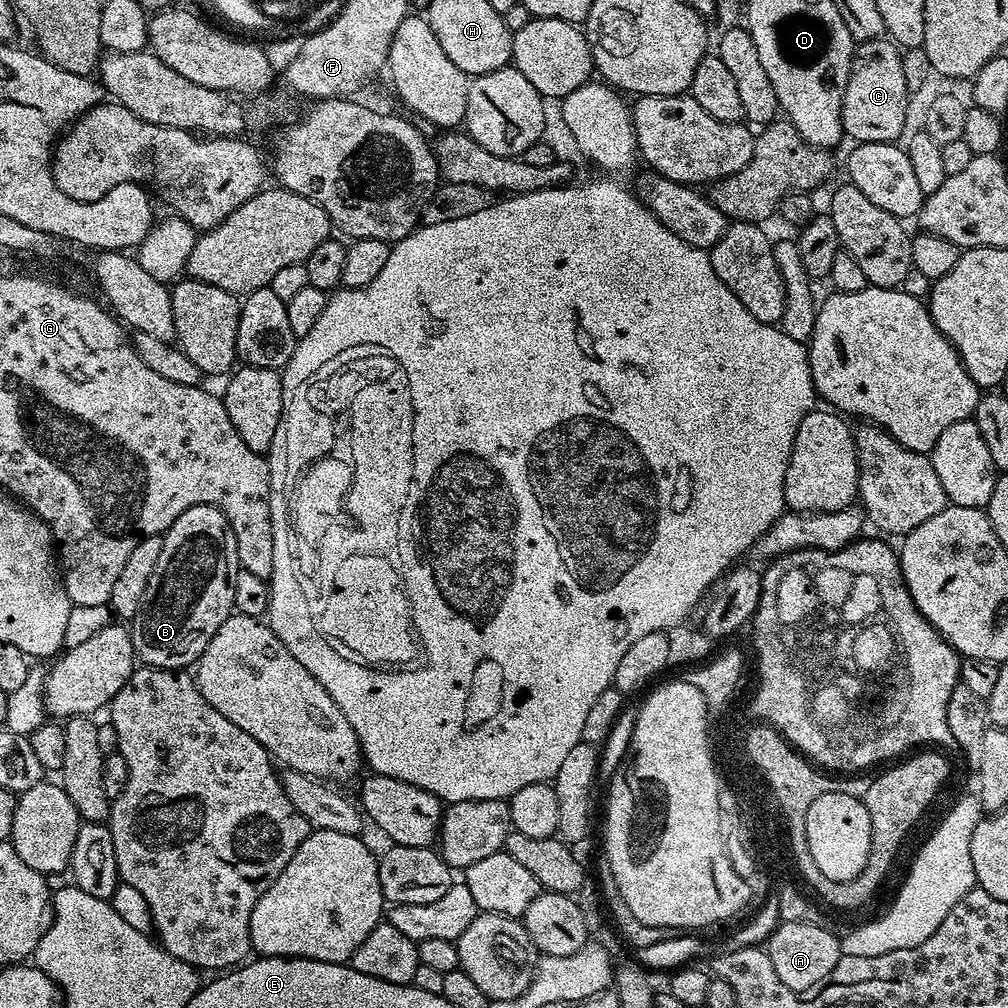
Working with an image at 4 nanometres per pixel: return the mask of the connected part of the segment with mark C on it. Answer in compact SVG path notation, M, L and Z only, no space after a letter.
M879 38L864 43L857 43L852 53L852 65L850 66L850 74L846 77L842 84L842 95L840 101L842 102L842 126L844 127L844 136L850 138L853 136L853 141L865 144L866 142L886 142L887 144L899 141L905 135L904 132L904 119L908 116L908 99L910 93L906 86L906 77L902 74L902 58L900 57L901 49L893 44L887 38Z

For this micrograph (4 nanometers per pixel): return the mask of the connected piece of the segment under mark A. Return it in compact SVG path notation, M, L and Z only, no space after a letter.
M786 921L780 922L770 933L766 951L770 966L774 966L774 974L778 974L778 982L782 982L782 986L790 986L790 990L795 992L807 992L826 981L838 966L842 959L840 942L839 937L822 926L811 925L810 922Z

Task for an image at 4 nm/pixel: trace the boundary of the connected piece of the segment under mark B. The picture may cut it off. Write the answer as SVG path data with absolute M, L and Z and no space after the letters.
M213 504L190 505L169 526L167 532L163 533L163 537L158 566L154 566L154 574L150 574L150 586L146 586L146 594L138 614L130 621L132 649L136 651L141 665L184 670L195 665L206 650L210 638L218 634L218 626L222 626L222 622L226 622L233 615L236 606L234 582L241 567L228 520Z

